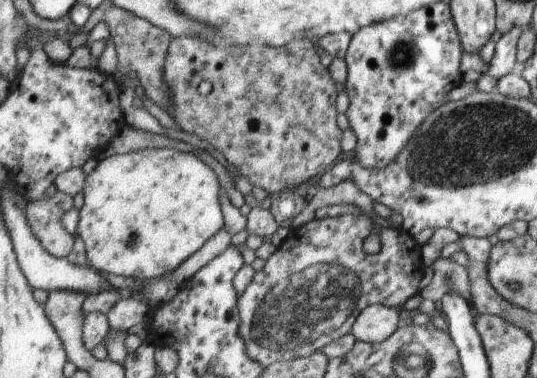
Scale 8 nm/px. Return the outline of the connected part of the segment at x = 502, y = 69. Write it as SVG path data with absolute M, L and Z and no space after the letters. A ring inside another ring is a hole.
M513 28L502 34L494 45L493 55L487 63L487 75L498 79L507 73L517 70L515 65L516 42L521 34L521 28Z

